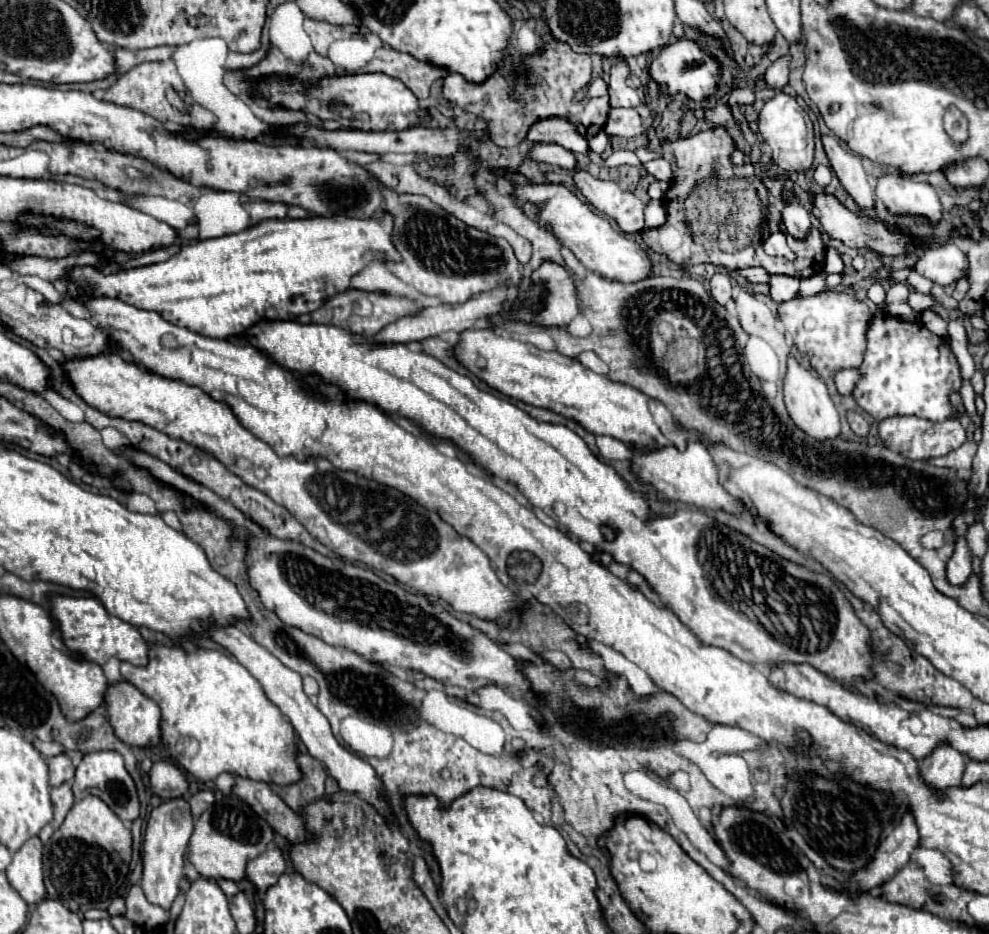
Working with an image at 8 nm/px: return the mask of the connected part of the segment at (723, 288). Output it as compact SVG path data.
M716 273L710 279L710 293L712 297L720 303L726 305L732 299L732 283L730 283L730 275L728 273Z

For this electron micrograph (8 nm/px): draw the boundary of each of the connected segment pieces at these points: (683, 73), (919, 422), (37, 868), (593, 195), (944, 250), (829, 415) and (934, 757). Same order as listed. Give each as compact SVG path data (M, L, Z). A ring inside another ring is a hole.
M678 39L674 45L668 45L660 51L660 55L650 65L650 75L662 85L664 91L670 93L684 93L686 97L694 101L708 99L718 89L718 61L712 57L706 57L700 45L688 39Z
M954 393L950 397L952 405L958 409L958 413L952 419L946 419L942 423L932 423L926 419L918 419L918 417L892 417L892 419L884 419L878 423L878 435L884 443L884 447L898 451L902 455L906 455L908 459L932 459L932 457L942 457L946 453L950 453L952 449L958 449L964 441L966 441L966 431L964 431L964 405L958 393Z
M38 837L28 839L14 855L6 869L10 885L28 903L40 903L46 895L42 877L42 841Z
M574 171L576 187L584 193L588 203L614 219L624 233L638 233L644 229L644 203L628 191L618 189L614 181L602 181L588 171Z
M942 243L926 249L914 271L936 285L952 285L968 271L968 259L954 243Z
M788 355L788 369L784 375L784 401L792 421L814 439L834 439L840 435L840 417L828 395L826 383L814 371L802 367L794 355Z
M942 743L930 757L920 765L922 779L936 791L944 793L948 787L958 787L962 781L966 757L956 749Z

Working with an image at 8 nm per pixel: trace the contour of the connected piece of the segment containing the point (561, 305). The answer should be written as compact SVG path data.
M546 261L538 271L534 271L532 279L536 283L544 283L548 297L546 305L540 313L532 311L510 311L506 313L508 319L522 319L522 321L534 321L540 325L550 327L566 327L578 313L578 299L576 299L576 287L570 275L562 265Z

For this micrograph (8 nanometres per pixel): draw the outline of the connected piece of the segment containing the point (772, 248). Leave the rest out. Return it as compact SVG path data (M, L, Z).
M774 233L774 235L764 243L764 247L768 249L770 256L784 257L790 261L796 259L794 253L792 253L792 249L787 245L786 237L784 237L782 233Z

